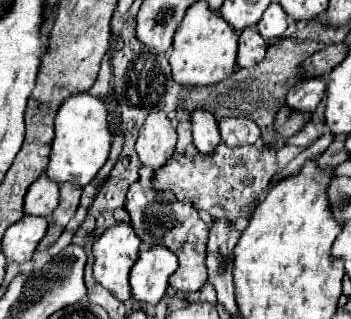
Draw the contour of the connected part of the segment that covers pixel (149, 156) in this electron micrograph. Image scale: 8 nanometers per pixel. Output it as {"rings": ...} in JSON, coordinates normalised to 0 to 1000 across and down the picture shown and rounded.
{"rings":[[[427,354],[399,398],[387,436],[387,473],[410,517],[462,524],[501,467],[501,404],[473,367],[473,354]]]}

